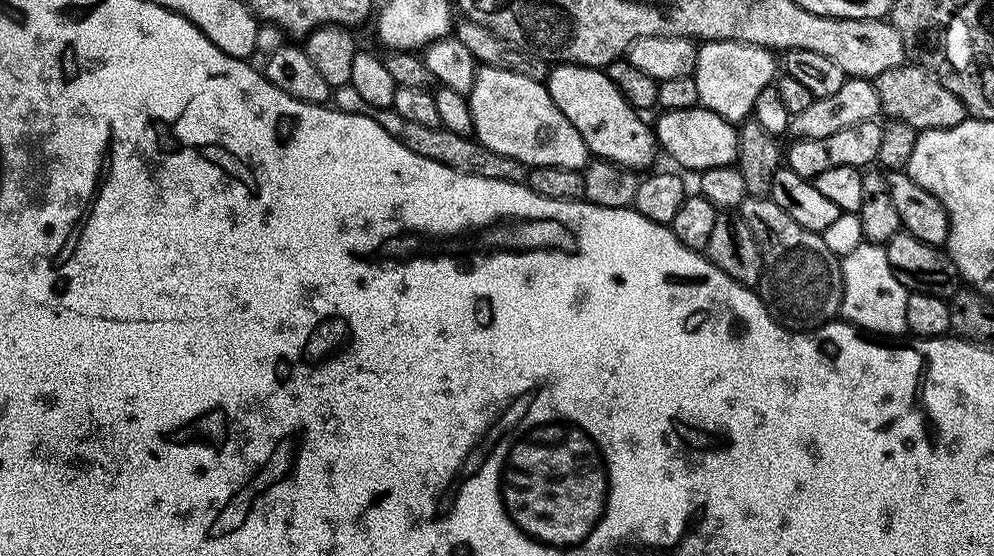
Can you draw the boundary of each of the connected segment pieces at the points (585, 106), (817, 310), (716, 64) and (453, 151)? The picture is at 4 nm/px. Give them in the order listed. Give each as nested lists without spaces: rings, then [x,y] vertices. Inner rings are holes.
[[[583,64],[555,65],[557,68],[546,79],[550,98],[570,118],[570,122],[582,134],[589,153],[593,157],[621,164],[624,168],[641,170],[651,169],[658,153],[658,141],[655,131],[643,120],[641,113],[631,108],[622,98],[618,86],[610,82],[607,71],[598,68],[586,68]]]
[[[745,196],[738,216],[746,222],[760,247],[762,274],[758,295],[776,323],[786,329],[790,326],[812,327],[812,322],[820,318],[828,319],[828,314],[838,314],[834,306],[840,306],[843,302],[844,285],[833,257],[825,252],[823,239],[817,233],[808,232],[798,226],[798,222],[789,220],[782,206],[762,196]],[[796,314],[814,314],[814,318],[806,324],[792,324],[794,318],[800,318]]]
[[[710,40],[706,46],[697,47],[694,79],[698,86],[699,107],[709,108],[734,125],[749,119],[753,100],[777,79],[778,60],[772,56],[775,56],[773,49],[763,44],[746,44],[743,40]],[[730,52],[734,56],[732,64],[728,64]]]
[[[395,110],[381,111],[378,119],[380,125],[382,125],[387,132],[393,133],[400,143],[406,145],[414,154],[431,160],[433,164],[443,164],[445,169],[451,171],[453,168],[453,173],[456,174],[481,176],[487,180],[512,181],[512,160],[502,154],[494,154],[494,150],[490,150],[485,144],[481,144],[479,140],[472,136],[454,134],[450,130],[446,130],[442,127],[422,126],[418,122],[403,120]]]

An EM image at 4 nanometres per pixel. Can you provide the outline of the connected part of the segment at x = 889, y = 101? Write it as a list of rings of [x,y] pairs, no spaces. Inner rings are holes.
[[[905,62],[900,67],[886,70],[882,75],[875,77],[874,83],[880,99],[881,113],[887,119],[906,122],[920,132],[931,128],[953,128],[966,118],[964,102],[950,94],[950,90],[942,86],[940,79],[923,66]]]

